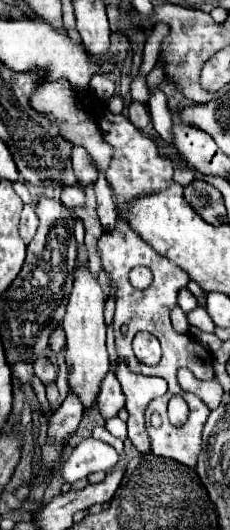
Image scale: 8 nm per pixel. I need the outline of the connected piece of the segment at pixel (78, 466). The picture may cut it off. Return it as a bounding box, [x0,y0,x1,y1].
[62,437,118,483]

